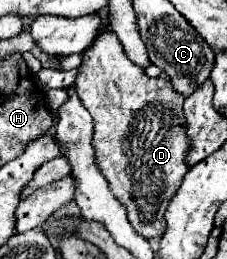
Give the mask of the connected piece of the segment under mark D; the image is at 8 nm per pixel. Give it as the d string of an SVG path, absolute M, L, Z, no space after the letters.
M107 26L101 28L93 44L83 50L81 56L83 62L77 68L79 74L75 80L75 90L81 98L81 104L93 116L93 148L99 170L107 178L113 196L127 208L127 218L131 226L143 238L161 236L167 228L163 222L165 208L189 170L189 166L185 164L185 156L191 150L191 138L187 136L187 122L183 118L183 94L173 88L171 80L167 80L167 74L161 74L159 78L149 78L139 66L135 66L127 58L117 36Z

